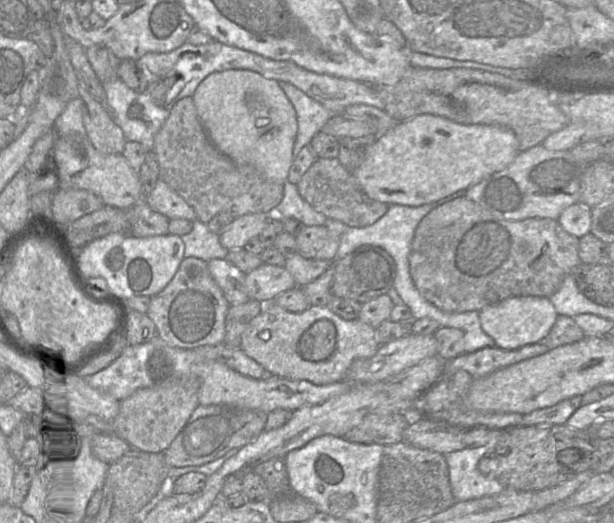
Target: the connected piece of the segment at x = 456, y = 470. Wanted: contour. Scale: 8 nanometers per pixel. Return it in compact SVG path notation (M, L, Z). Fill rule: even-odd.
M493 445L465 448L444 455L446 456L450 484L456 502L494 495L503 490L496 478L488 478L481 474L478 469L480 459L492 448Z

